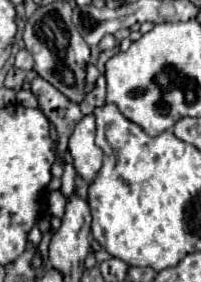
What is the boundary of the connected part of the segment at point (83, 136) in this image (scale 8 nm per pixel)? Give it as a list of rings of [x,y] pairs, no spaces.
[[[93,115],[83,117],[73,135],[69,137],[69,153],[73,157],[73,167],[85,183],[93,183],[97,171],[101,169],[101,149],[95,145],[95,121]]]

